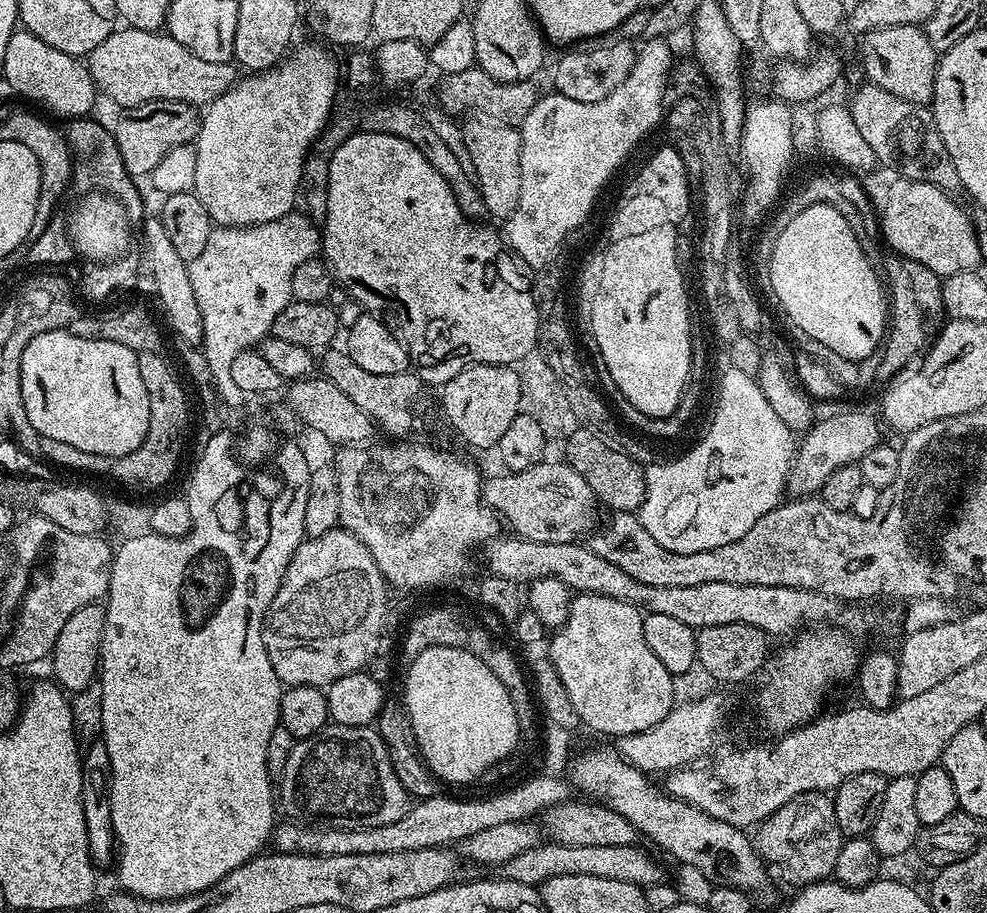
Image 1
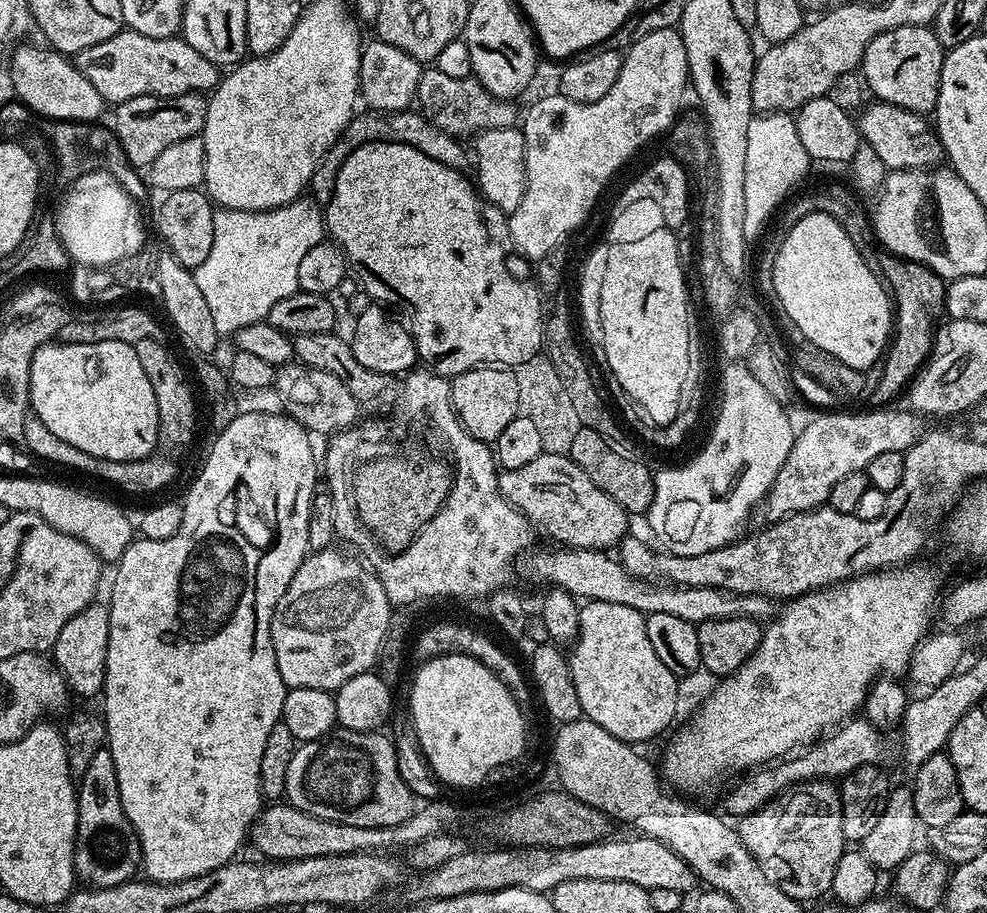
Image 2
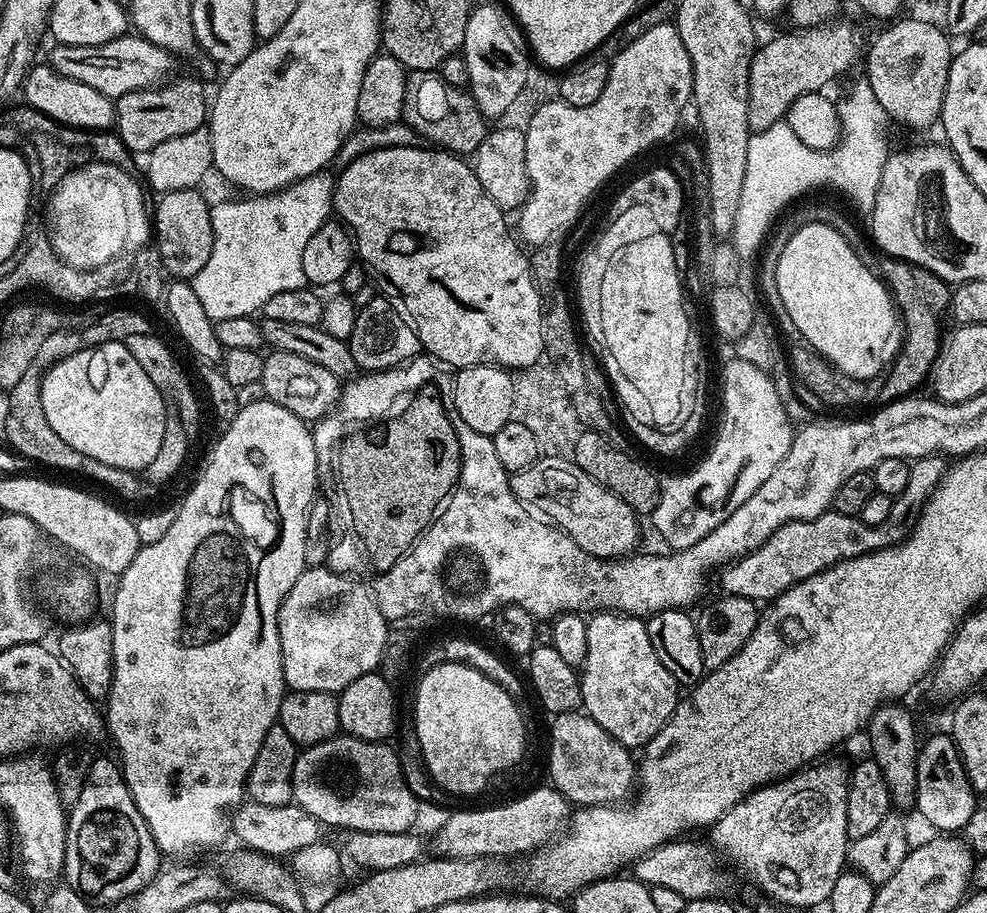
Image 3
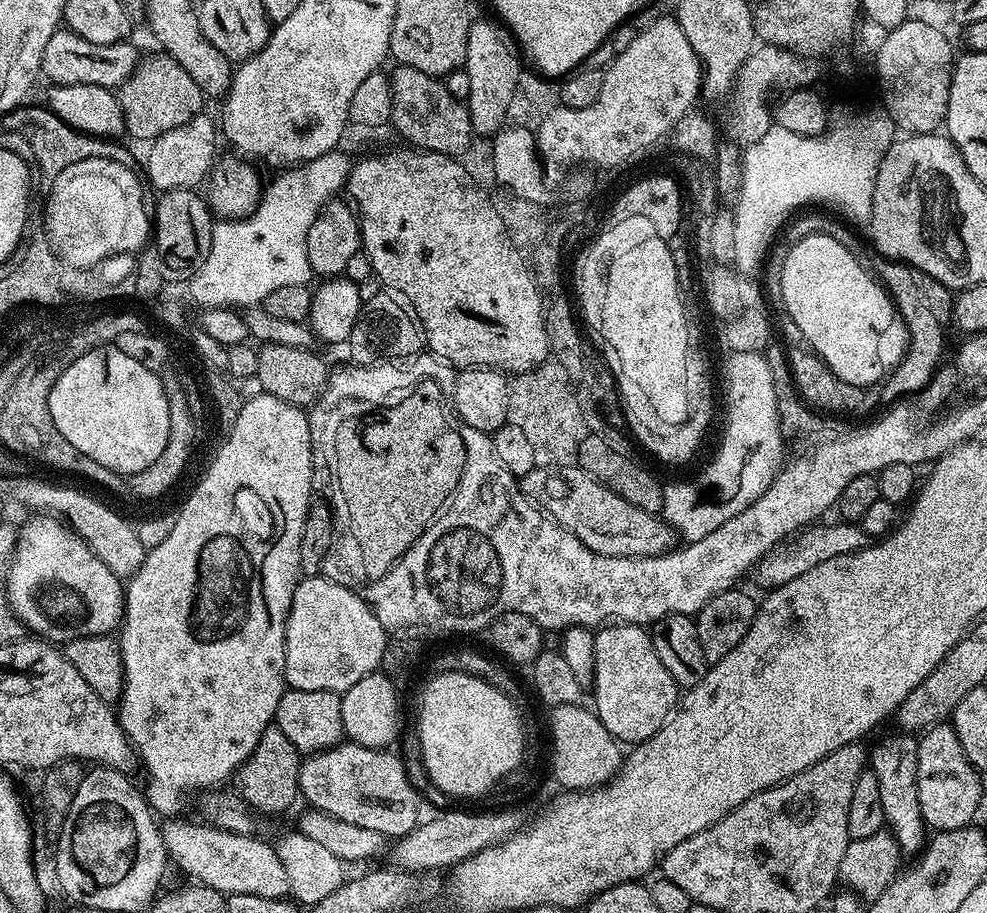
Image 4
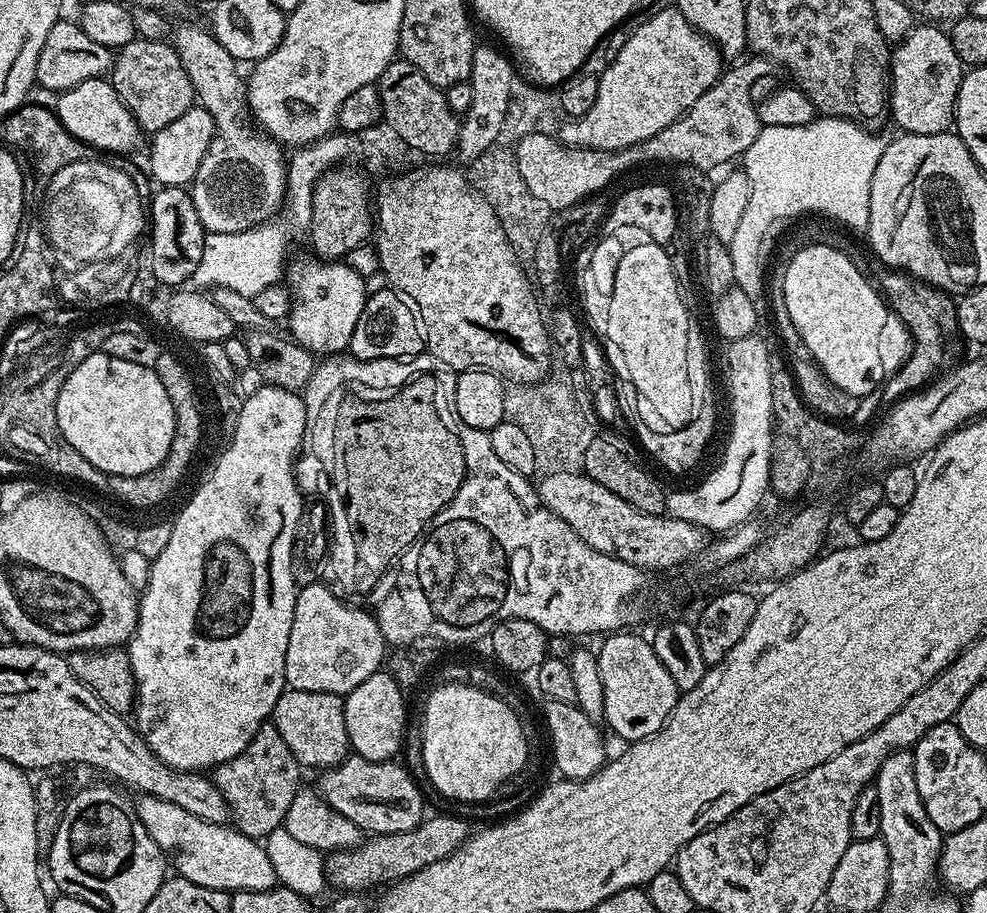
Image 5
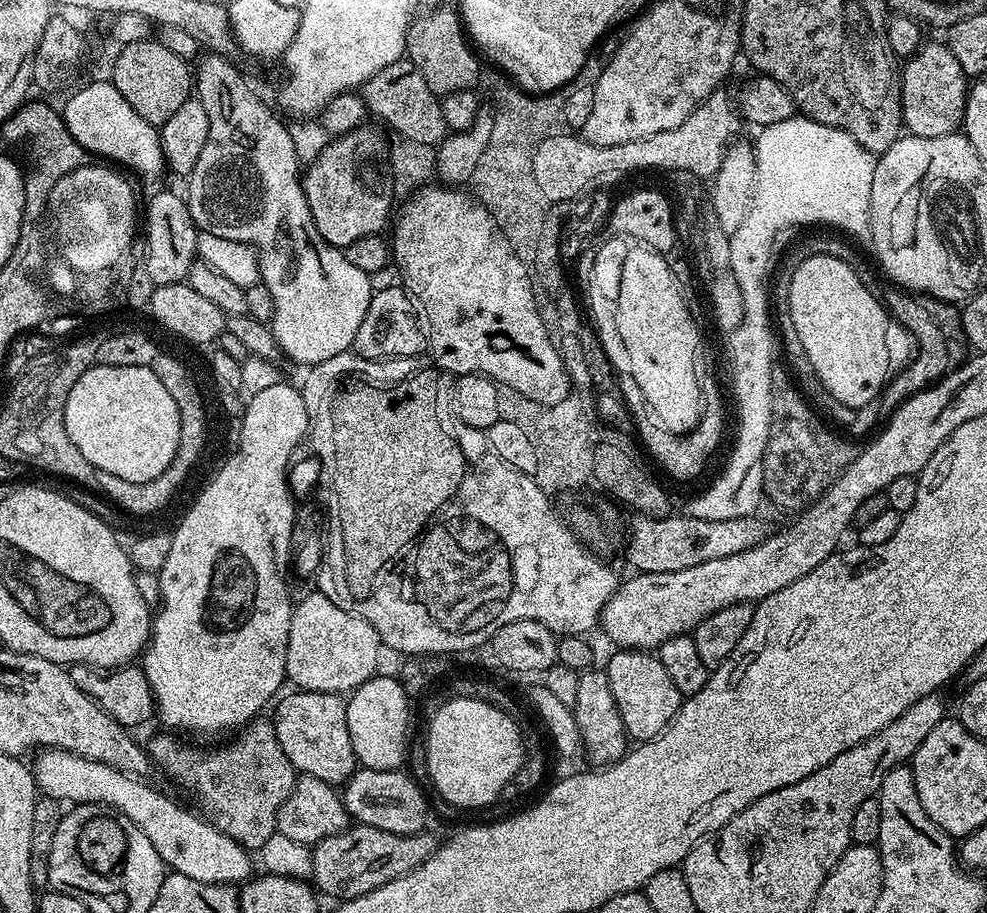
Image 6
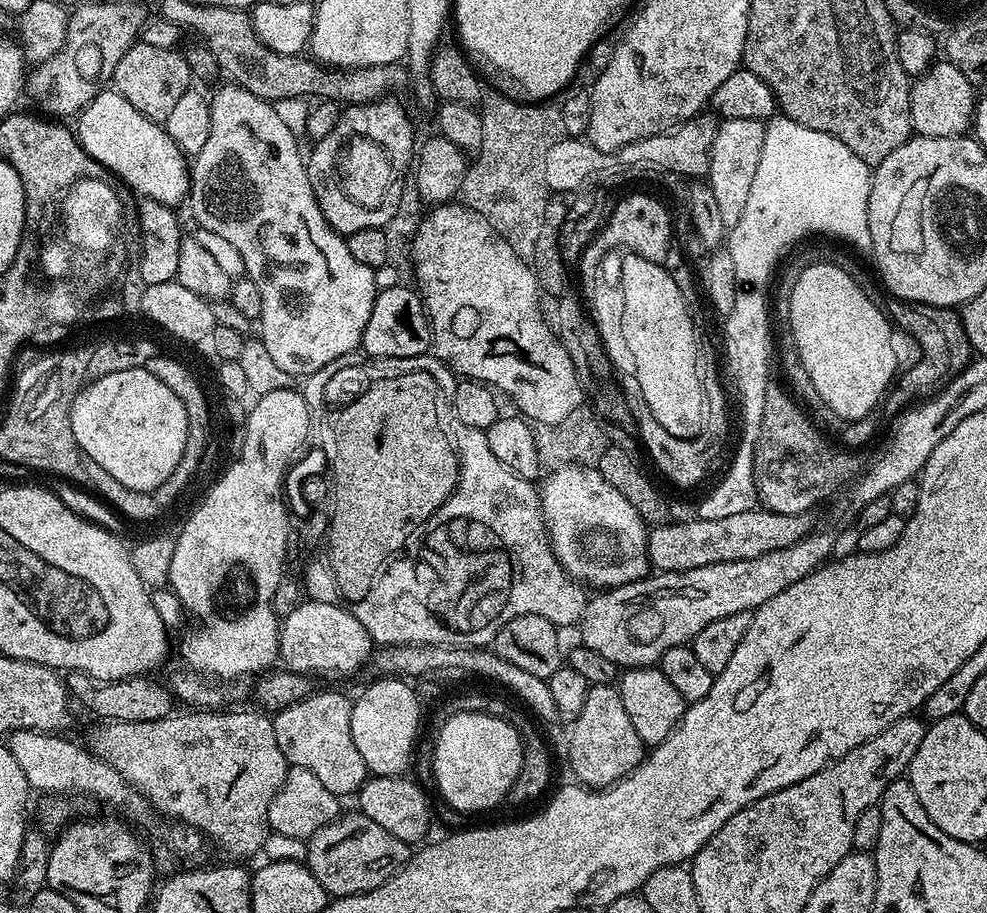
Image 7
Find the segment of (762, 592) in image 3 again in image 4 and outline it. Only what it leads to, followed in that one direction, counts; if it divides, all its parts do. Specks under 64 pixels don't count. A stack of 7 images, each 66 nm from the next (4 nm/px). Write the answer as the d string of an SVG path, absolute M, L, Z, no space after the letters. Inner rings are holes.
M835 522L836 524L817 523L815 526L805 527L803 530L789 535L787 539L770 549L755 565L756 580L764 590L781 588L786 582L798 578L798 574L806 574L806 570L814 570L822 562L835 556L845 556L851 552L859 552L867 548L869 536L861 530L856 522Z

